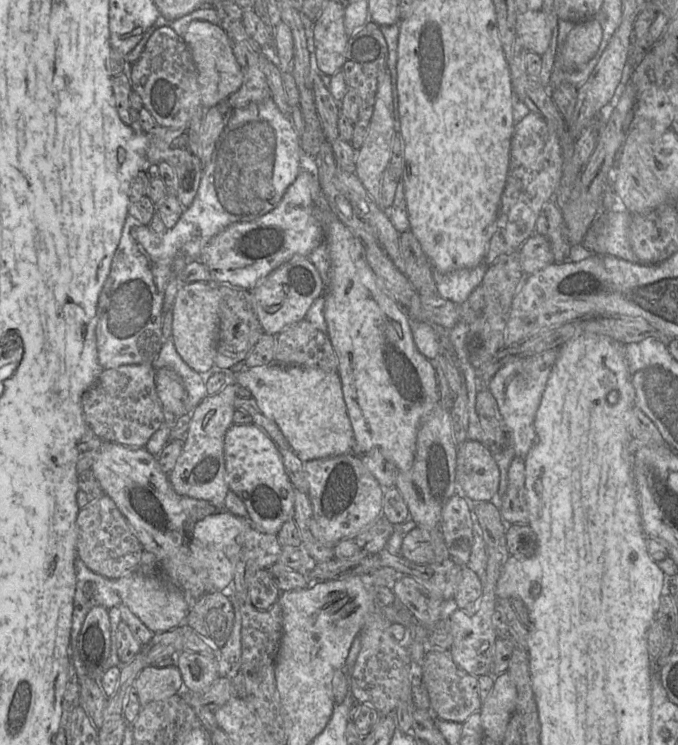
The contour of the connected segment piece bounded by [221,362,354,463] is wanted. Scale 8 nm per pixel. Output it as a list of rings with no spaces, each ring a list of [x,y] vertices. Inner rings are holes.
[[[275,362],[264,366],[246,368],[237,373],[231,370],[221,371],[227,373],[227,384],[236,383],[249,389],[261,411],[277,424],[290,448],[304,463],[313,459],[353,453],[354,433],[347,413],[338,372],[328,372],[310,367],[283,366]]]

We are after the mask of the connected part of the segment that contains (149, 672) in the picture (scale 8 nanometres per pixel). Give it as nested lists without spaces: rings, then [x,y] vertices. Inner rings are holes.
[[[149,665],[139,673],[133,685],[141,706],[184,692],[182,676],[176,665],[161,668]]]

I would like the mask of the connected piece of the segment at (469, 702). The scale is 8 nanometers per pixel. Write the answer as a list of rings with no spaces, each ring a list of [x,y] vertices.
[[[449,650],[427,651],[420,669],[421,679],[429,696],[430,711],[436,718],[462,724],[470,715],[479,712],[482,702],[479,698],[478,678],[458,667]]]

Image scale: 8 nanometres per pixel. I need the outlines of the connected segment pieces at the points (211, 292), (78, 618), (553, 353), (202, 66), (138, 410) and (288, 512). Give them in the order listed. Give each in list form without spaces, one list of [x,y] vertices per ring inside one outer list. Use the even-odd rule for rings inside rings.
[[[213,283],[181,285],[173,304],[172,340],[181,358],[194,371],[207,375],[215,368],[220,324],[220,295]]]
[[[78,556],[74,561],[74,567],[76,586],[70,633],[71,661],[76,669],[77,677],[86,678],[89,676],[86,675],[77,649],[77,637],[81,626],[92,607],[103,606],[109,609],[119,606],[121,599],[115,590],[114,580],[90,570]]]
[[[550,349],[541,354],[523,357],[507,362],[491,379],[488,389],[495,398],[503,422],[509,433],[509,445],[502,450],[489,450],[500,470],[501,484],[499,495],[503,495],[507,487],[507,474],[514,457],[525,459],[535,444],[535,416],[539,408],[547,381],[558,357],[558,349]]]
[[[192,21],[182,37],[190,49],[198,73],[202,107],[207,110],[227,100],[242,85],[243,73],[232,52],[226,31],[218,24],[207,21]]]
[[[152,363],[121,365],[101,371],[81,399],[85,422],[96,436],[129,447],[145,447],[166,419],[156,392],[155,371]]]
[[[233,423],[225,433],[224,458],[229,490],[244,502],[250,523],[260,532],[275,534],[282,525],[294,517],[294,490],[283,465],[279,448],[275,442],[257,425]]]

